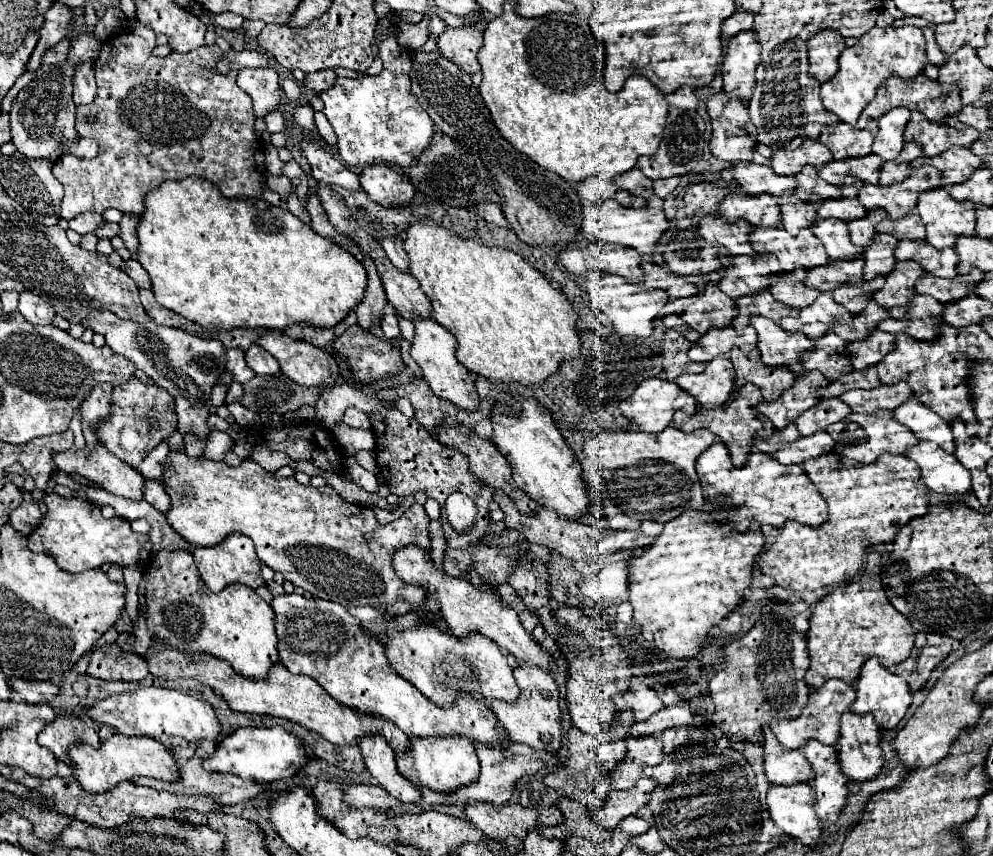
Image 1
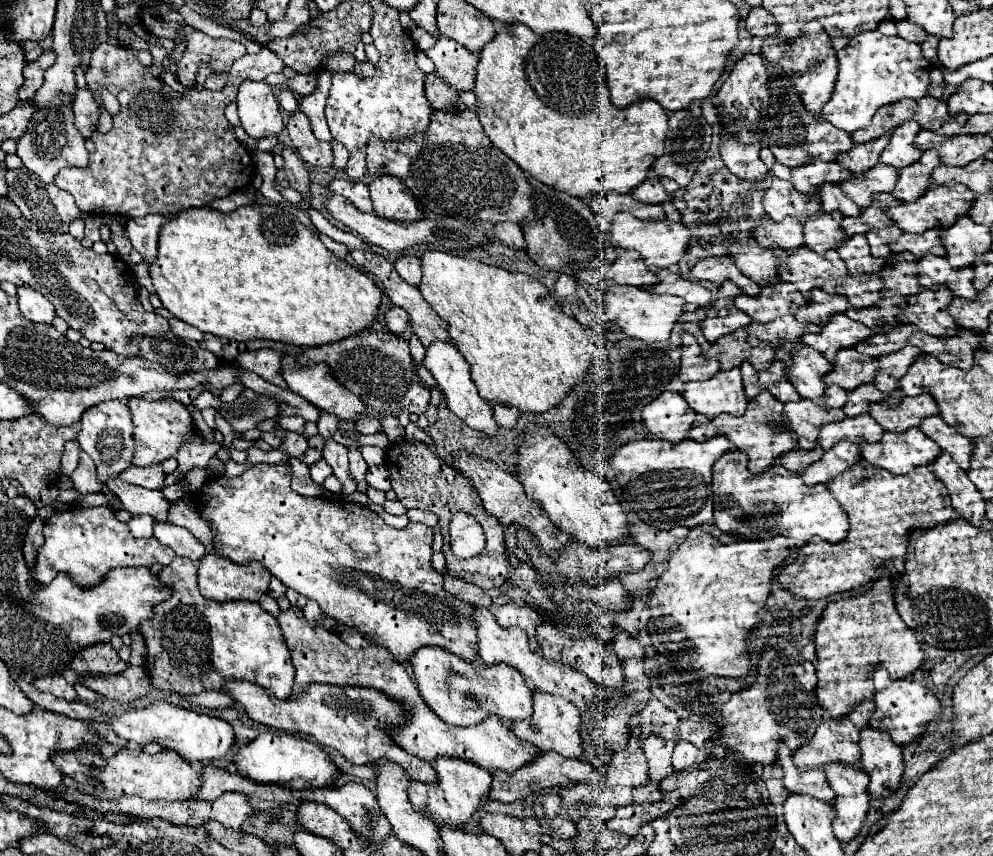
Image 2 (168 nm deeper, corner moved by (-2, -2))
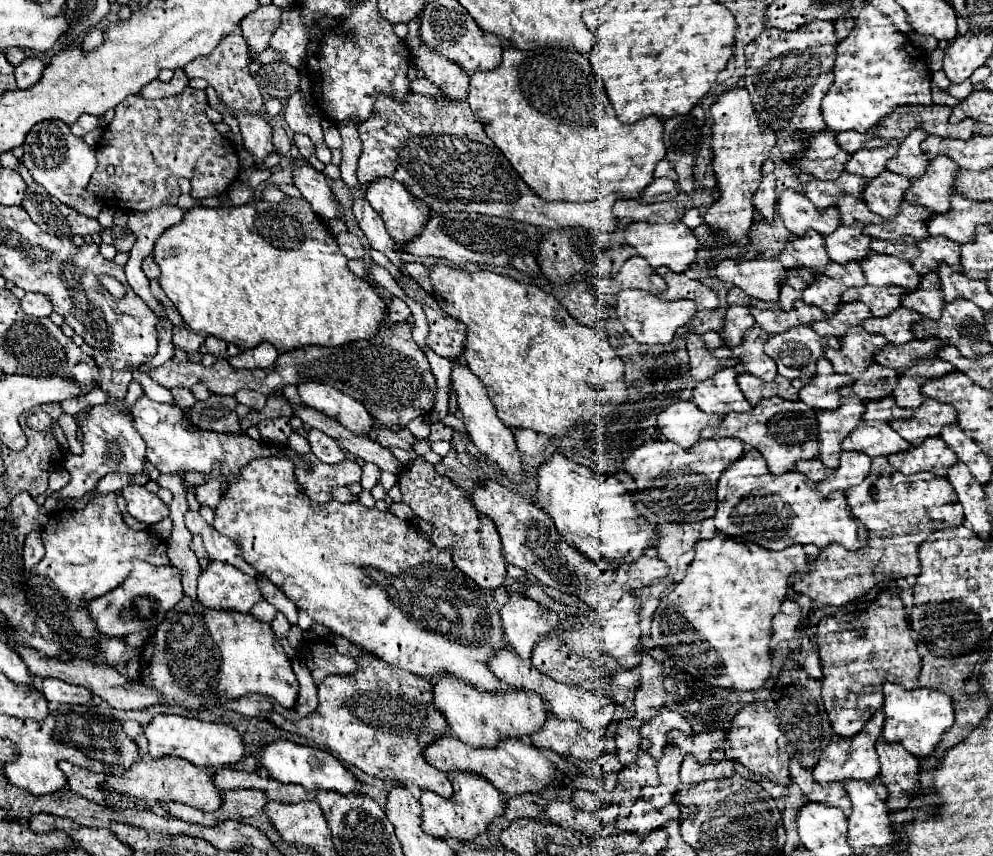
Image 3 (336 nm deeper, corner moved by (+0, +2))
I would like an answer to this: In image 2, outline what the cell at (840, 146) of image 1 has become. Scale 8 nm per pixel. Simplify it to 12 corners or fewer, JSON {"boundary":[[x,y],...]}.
{"boundary":[[890,136],[856,144],[838,164],[864,174],[878,164]]}

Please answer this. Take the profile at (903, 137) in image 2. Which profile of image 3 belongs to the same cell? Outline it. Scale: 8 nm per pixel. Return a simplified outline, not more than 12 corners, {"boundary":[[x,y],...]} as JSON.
{"boundary":[[914,128],[886,162],[890,172],[914,178],[924,174],[920,142],[928,134]]}

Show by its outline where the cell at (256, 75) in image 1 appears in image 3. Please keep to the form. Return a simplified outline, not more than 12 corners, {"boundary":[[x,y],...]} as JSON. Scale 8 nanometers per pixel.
{"boundary":[[262,112],[238,116],[246,150],[260,164],[274,152],[272,126]]}

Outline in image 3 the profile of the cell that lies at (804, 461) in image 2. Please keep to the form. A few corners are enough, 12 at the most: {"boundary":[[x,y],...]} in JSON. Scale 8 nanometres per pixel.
{"boundary":[[818,458],[800,460],[798,472],[806,474],[812,482],[830,476]]}

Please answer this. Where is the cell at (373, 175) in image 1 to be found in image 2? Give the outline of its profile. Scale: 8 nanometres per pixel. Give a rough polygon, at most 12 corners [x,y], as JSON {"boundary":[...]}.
{"boundary":[[396,176],[368,188],[376,216],[400,222],[424,218]]}

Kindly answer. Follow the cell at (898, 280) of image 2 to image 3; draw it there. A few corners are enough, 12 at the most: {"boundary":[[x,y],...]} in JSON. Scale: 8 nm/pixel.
{"boundary":[[922,282],[902,296],[902,306],[938,318],[944,304],[942,292]]}

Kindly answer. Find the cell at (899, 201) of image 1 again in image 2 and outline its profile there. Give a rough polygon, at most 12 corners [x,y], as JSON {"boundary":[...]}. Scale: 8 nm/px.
{"boundary":[[932,184],[886,212],[900,230],[950,228],[970,214],[972,190]]}

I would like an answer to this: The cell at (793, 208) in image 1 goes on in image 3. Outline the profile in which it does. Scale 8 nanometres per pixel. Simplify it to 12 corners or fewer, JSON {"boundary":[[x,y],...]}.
{"boundary":[[840,224],[824,236],[830,260],[846,264],[870,252],[862,224]]}

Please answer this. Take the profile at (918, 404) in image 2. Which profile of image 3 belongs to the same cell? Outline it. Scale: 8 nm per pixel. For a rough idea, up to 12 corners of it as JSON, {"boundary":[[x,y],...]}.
{"boundary":[[924,398],[890,426],[910,444],[956,422],[950,404]]}

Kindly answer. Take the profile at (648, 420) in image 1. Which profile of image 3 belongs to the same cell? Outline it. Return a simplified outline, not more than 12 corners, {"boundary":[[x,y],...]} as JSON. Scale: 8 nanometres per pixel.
{"boundary":[[690,400],[672,402],[656,418],[660,434],[694,446],[718,416]]}

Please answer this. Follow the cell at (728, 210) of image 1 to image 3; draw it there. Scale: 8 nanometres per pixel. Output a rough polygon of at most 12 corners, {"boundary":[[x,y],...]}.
{"boundary":[[808,232],[786,242],[776,256],[784,268],[822,270],[830,258],[822,234]]}

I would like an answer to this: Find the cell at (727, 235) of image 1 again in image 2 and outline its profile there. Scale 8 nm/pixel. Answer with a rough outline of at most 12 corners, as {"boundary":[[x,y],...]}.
{"boundary":[[756,242],[728,244],[736,266],[756,284],[780,278],[786,252]]}

